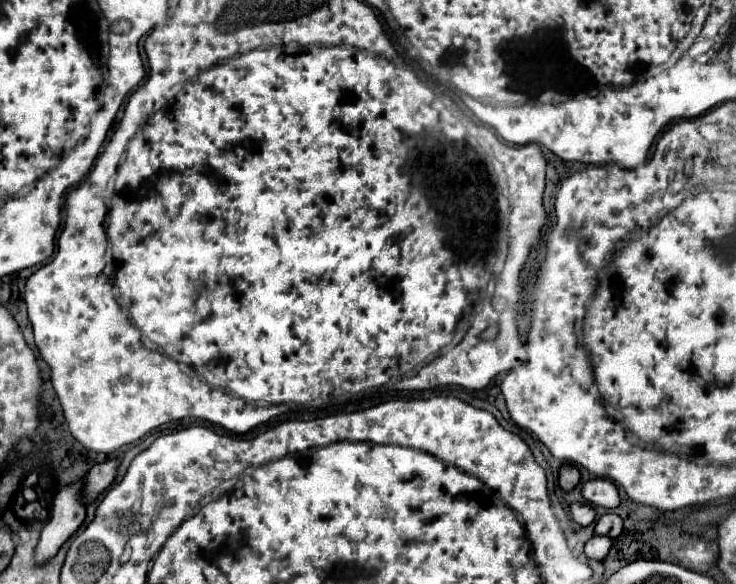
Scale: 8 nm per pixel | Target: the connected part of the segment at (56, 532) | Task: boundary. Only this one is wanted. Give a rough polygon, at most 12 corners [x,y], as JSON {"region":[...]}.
{"region":[[80,483],[54,495],[34,551],[46,565],[86,517]]}

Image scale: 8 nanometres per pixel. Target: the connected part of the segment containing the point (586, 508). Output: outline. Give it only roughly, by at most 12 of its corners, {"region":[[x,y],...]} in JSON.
{"region":[[572,503],[572,519],[588,527],[596,511],[588,503]]}

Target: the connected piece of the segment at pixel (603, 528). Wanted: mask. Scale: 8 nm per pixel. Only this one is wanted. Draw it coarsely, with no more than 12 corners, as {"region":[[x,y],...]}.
{"region":[[606,513],[596,521],[596,535],[616,539],[622,533],[622,517]]}

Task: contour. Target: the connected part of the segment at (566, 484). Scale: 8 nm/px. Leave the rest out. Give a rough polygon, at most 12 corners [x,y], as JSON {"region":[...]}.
{"region":[[562,465],[558,485],[572,491],[580,481],[574,465]]}

